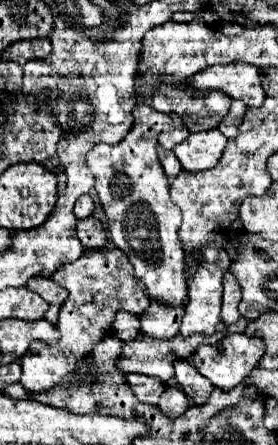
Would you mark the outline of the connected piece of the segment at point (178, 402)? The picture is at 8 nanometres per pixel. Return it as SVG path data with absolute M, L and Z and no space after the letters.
M167 388L159 400L159 408L167 418L179 418L189 406L187 406L187 396L185 392L177 390L177 388Z

